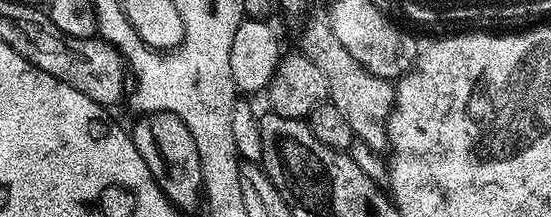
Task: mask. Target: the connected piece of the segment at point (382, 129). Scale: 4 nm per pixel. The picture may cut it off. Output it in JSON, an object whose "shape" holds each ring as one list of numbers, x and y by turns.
{"shape":[[326,25,307,27,299,35,298,50,325,76,327,82,327,98,349,121,349,129,356,140,359,139,367,147,379,151,388,146,387,118,395,103,395,90,392,80,382,79,365,70,360,63,353,61,349,49,333,37,333,29]]}

